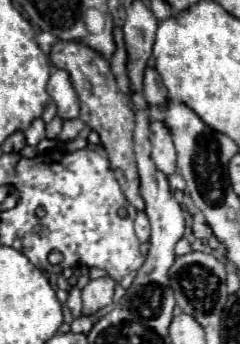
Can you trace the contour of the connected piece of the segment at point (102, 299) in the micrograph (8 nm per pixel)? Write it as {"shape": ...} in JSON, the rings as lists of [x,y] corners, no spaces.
{"shape":[[[104,276],[104,278],[98,278],[98,280],[90,280],[90,282],[82,288],[82,302],[84,302],[82,314],[92,316],[92,314],[96,314],[100,308],[112,304],[114,286],[116,286],[116,280],[112,280],[110,276]]]}

